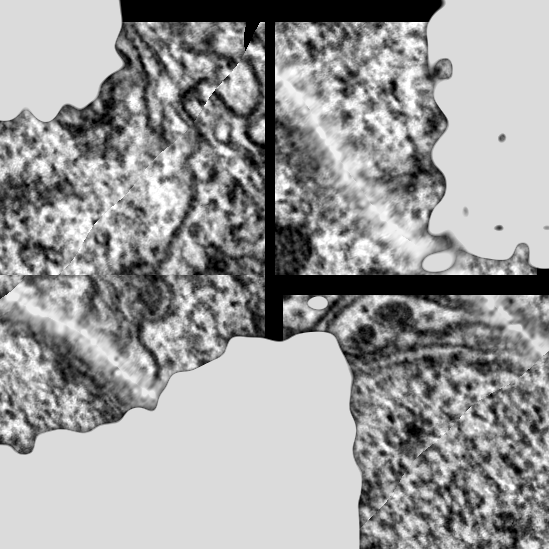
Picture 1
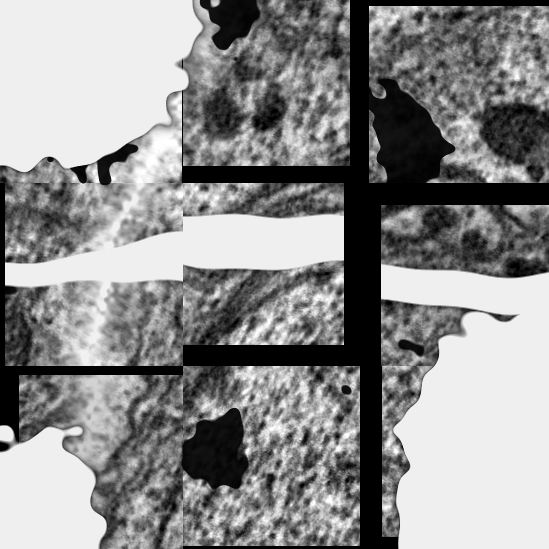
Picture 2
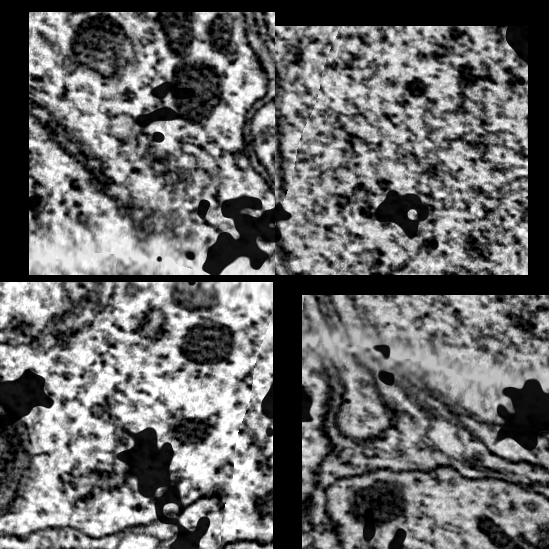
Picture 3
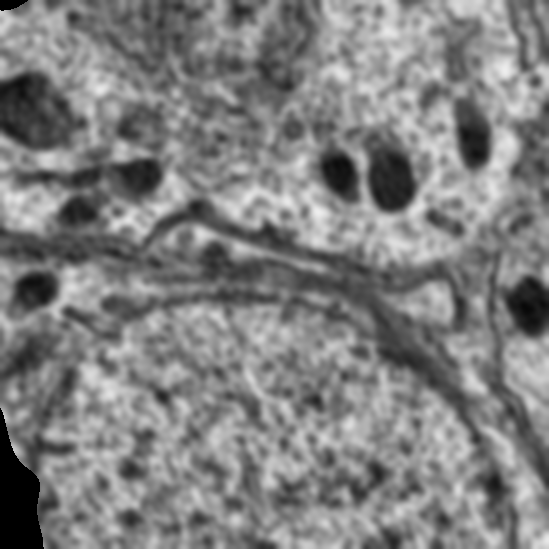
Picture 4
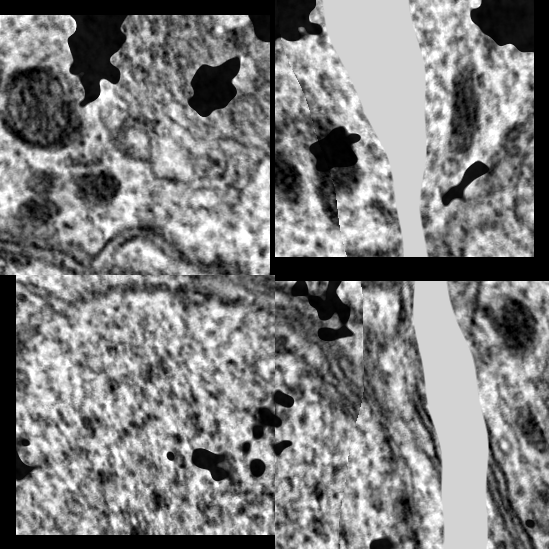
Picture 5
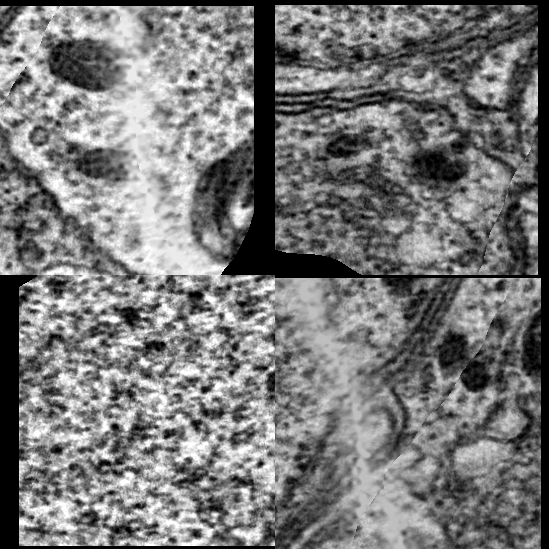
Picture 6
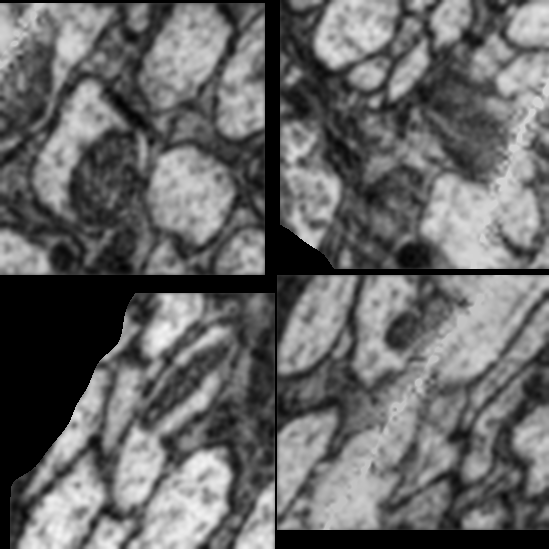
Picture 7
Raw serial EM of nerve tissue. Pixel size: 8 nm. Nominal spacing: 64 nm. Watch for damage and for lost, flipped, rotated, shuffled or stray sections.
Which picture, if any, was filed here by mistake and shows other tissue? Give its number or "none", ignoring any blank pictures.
7

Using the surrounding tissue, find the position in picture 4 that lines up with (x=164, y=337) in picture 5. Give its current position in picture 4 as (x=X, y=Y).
(x=213, y=341)

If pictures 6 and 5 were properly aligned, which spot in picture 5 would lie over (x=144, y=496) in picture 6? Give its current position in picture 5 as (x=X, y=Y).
(x=280, y=480)

